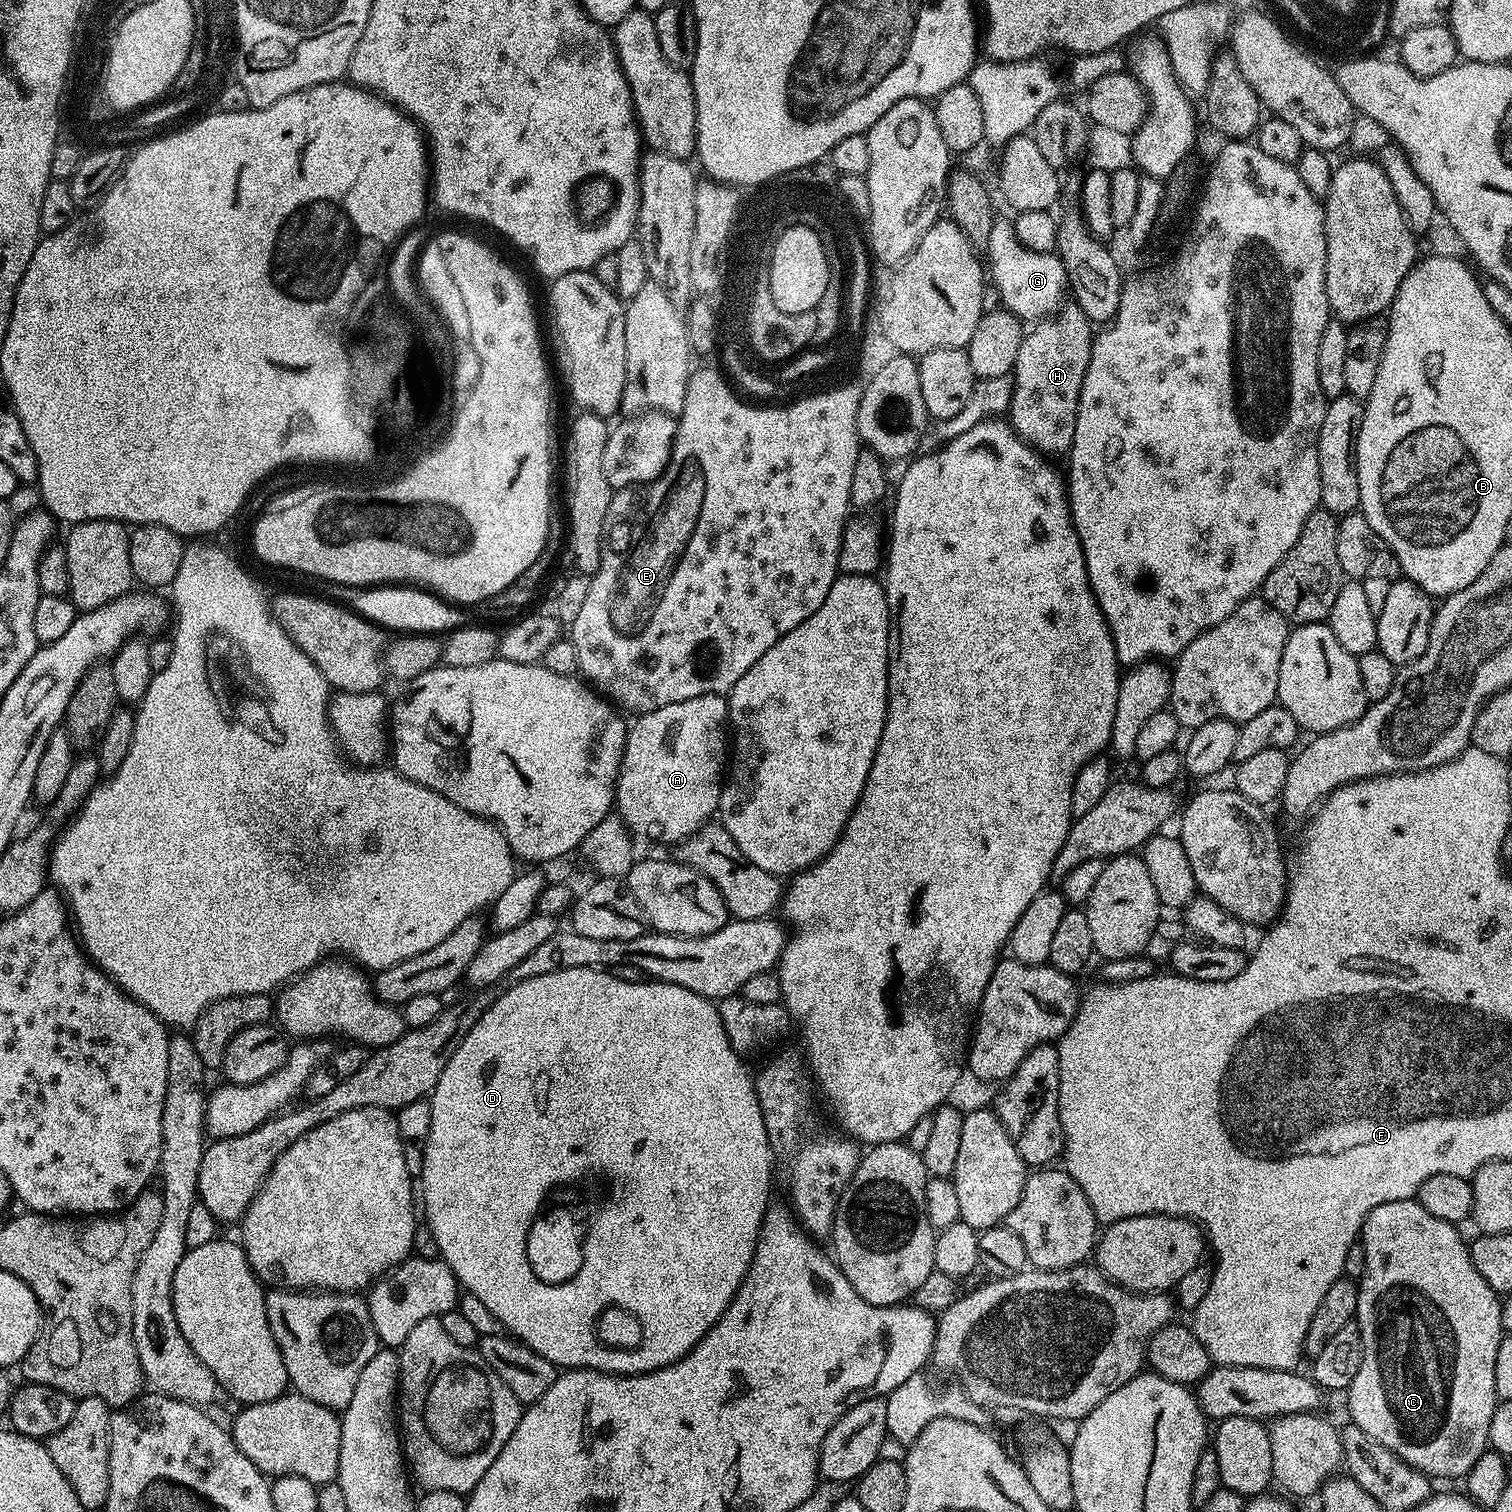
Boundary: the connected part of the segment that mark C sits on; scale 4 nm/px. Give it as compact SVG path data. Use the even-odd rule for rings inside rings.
M1415 1198L1374 1206L1374 1210L1370 1210L1370 1214L1365 1218L1362 1229L1362 1243L1366 1250L1366 1270L1358 1280L1360 1293L1354 1321L1360 1327L1362 1362L1358 1366L1358 1374L1354 1374L1354 1382L1346 1389L1348 1412L1352 1415L1349 1417L1351 1423L1357 1424L1371 1440L1386 1446L1386 1450L1398 1454L1398 1458L1402 1462L1414 1466L1429 1478L1437 1478L1436 1476L1463 1478L1468 1475L1474 1462L1478 1462L1480 1455L1489 1447L1490 1422L1494 1418L1494 1410L1498 1403L1494 1374L1496 1373L1498 1346L1502 1335L1500 1326L1501 1297L1488 1285L1486 1278L1482 1278L1482 1274L1478 1274L1472 1261L1469 1245L1466 1240L1464 1244L1463 1238L1460 1237L1460 1230L1457 1225L1448 1224L1442 1218L1434 1218L1434 1214L1430 1214L1430 1210L1422 1207L1420 1201Z

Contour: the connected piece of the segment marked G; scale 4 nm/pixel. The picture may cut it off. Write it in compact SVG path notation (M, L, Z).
M1003 218L992 221L986 255L986 268L991 283L992 280L996 283L996 292L1004 303L1001 305L1007 311L1013 312L1022 322L1046 320L1060 311L1066 300L1064 292L1066 296L1070 285L1059 255L1026 250L1026 246L1018 242L1015 223Z

